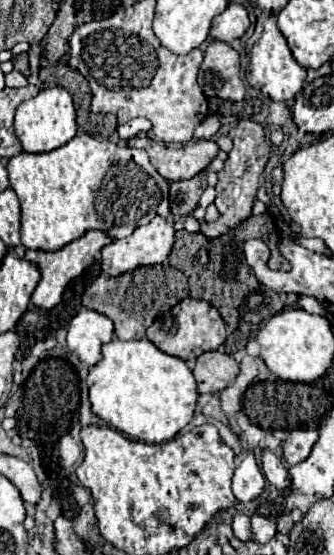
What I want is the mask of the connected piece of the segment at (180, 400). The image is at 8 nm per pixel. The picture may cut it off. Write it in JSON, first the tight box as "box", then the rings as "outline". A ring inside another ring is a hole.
{"box":[87,339,199,443],"outline":[[[113,339],[107,343],[103,347],[103,359],[89,371],[87,385],[93,413],[131,439],[145,443],[173,439],[193,419],[199,397],[189,365],[179,357],[163,353],[149,339]]]}

